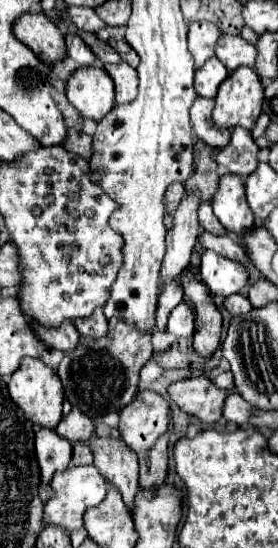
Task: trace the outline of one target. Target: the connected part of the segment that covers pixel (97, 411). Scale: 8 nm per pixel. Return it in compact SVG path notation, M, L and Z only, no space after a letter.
M117 317L109 319L109 333L105 337L81 337L77 349L65 353L61 359L57 375L63 383L65 397L87 417L119 413L137 395L139 371L151 359L151 353L151 335L137 333L133 325L127 325Z

